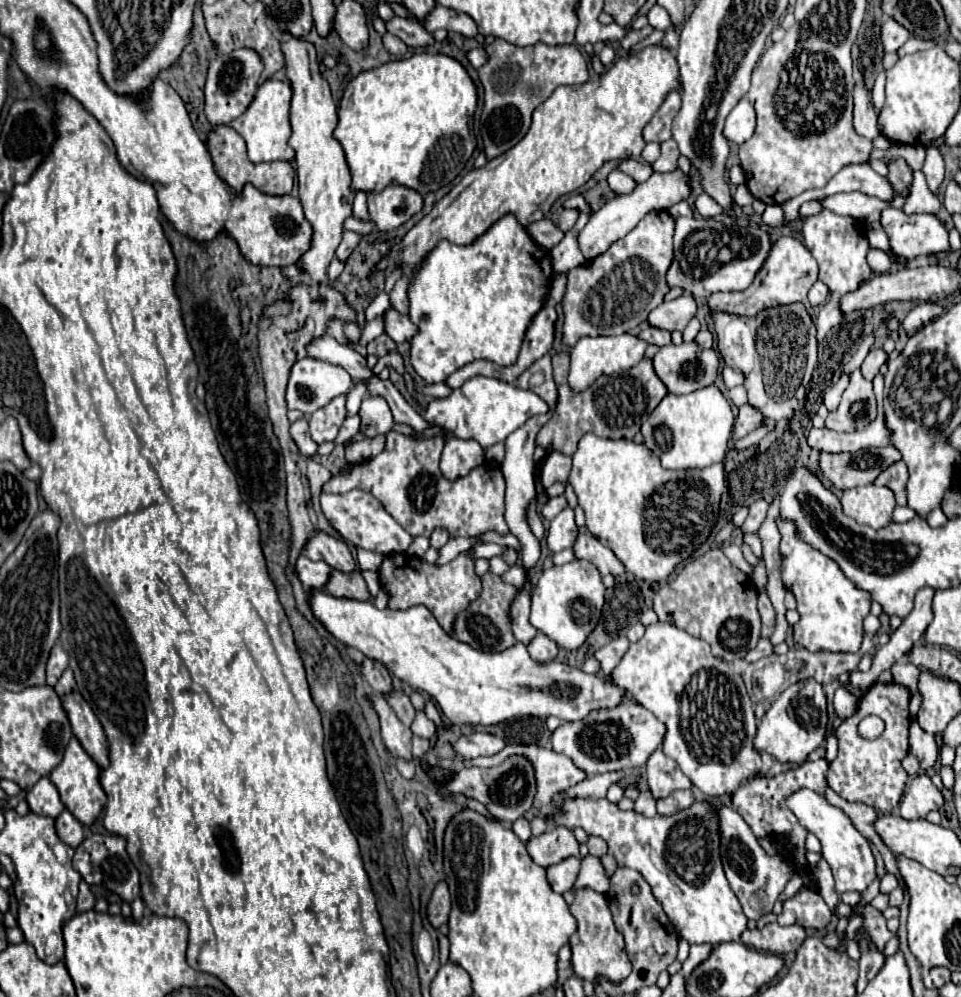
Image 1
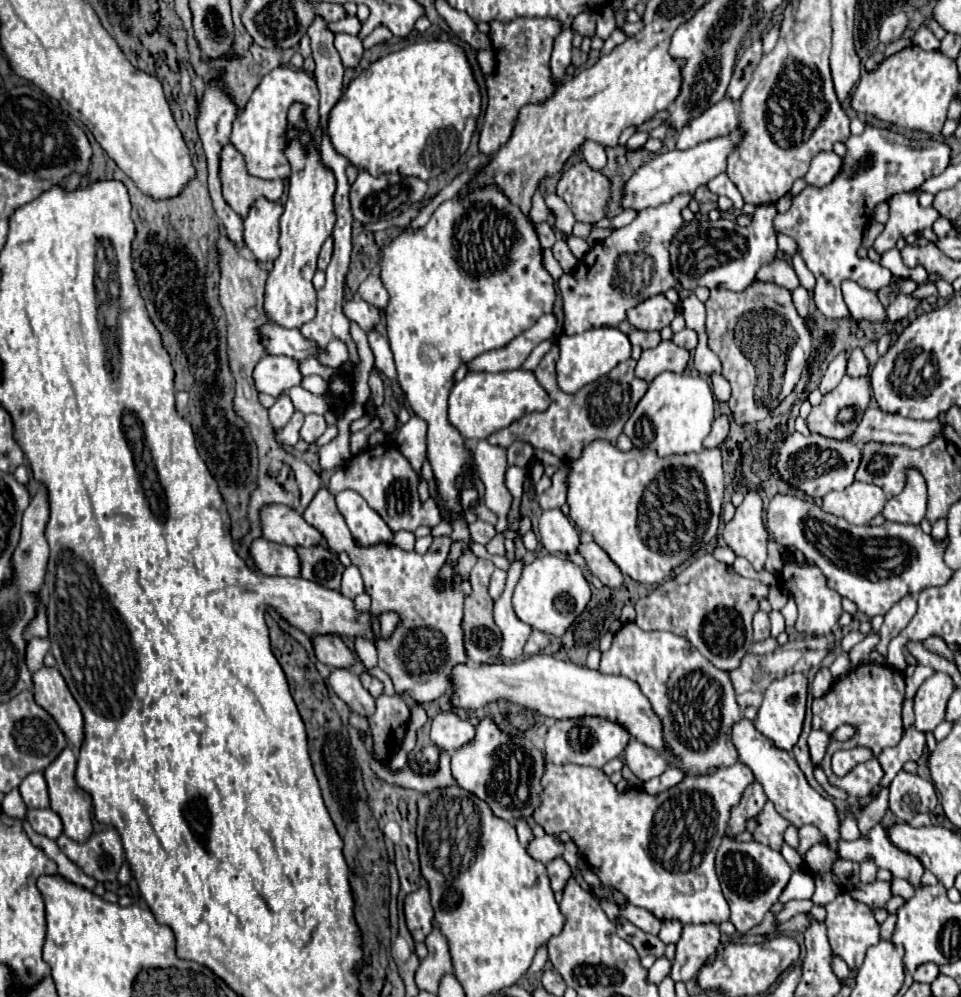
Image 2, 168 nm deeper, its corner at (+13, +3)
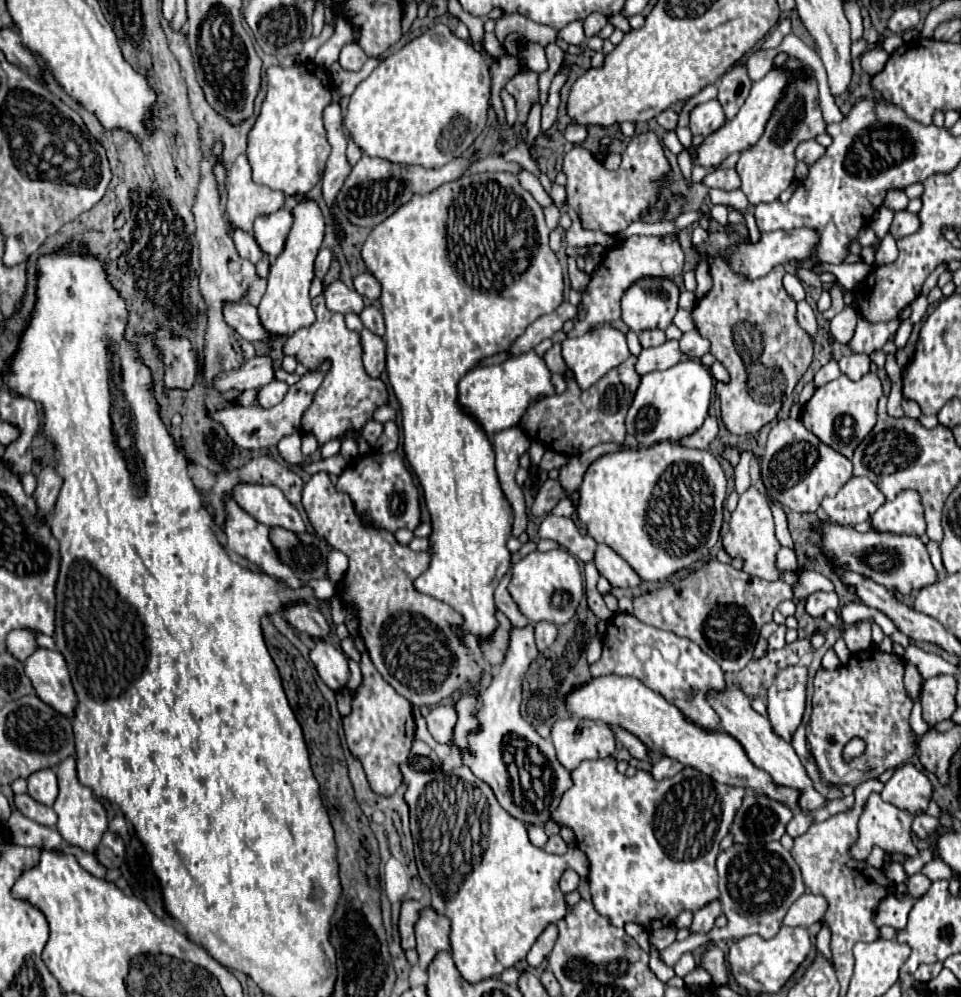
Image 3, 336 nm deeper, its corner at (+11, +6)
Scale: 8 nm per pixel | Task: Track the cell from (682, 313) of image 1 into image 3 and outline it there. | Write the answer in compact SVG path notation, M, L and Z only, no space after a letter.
M646 277L646 281L638 281L632 285L622 297L622 319L632 331L644 329L666 329L672 323L672 317L678 309L678 287L674 281L662 281L658 277Z

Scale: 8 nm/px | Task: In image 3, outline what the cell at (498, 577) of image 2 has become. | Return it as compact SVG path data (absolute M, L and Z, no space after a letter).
M506 573L506 575L502 577L502 581L500 581L500 585L496 587L494 603L496 603L496 607L512 621L514 627L522 627L522 625L528 623L528 619L518 611L514 599L510 597L510 593L508 593L508 583L510 583L510 573Z

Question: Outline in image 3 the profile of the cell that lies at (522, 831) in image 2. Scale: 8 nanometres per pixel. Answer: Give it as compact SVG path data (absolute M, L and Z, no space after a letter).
M528 825L528 837L530 837L530 841L532 841L536 847L544 847L544 843L548 841L544 829L538 827L538 825Z

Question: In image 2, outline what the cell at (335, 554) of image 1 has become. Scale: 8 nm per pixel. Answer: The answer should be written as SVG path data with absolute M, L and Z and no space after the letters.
M264 504L260 508L262 538L286 546L314 546L320 542L320 532L310 526L296 510L282 504Z

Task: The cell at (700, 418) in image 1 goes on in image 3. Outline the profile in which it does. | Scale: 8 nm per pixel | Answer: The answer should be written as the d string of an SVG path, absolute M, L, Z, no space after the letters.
M680 361L666 371L652 371L642 375L640 387L626 415L626 431L644 447L658 441L680 441L696 433L708 417L714 379L698 361Z

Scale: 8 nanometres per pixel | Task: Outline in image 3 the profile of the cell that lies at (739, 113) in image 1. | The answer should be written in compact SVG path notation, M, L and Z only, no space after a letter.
M710 99L708 103L698 105L690 113L690 131L692 131L692 135L708 137L710 133L718 131L724 123L726 123L726 115L724 115L724 109L722 109L718 99Z

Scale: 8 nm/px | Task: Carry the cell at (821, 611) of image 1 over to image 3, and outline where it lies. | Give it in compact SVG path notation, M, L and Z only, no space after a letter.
M816 591L806 599L806 613L812 617L824 617L828 609L838 609L838 595Z

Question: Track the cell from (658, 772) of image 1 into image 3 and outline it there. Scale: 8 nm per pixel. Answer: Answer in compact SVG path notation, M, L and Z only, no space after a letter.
M618 727L618 729L616 729L616 739L630 751L632 757L642 759L642 761L648 761L648 759L650 759L646 745L644 745L638 737L634 737L632 733L628 733L626 729L620 729L620 727Z

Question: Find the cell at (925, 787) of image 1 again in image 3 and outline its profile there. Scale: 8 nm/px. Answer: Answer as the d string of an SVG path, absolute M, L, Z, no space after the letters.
M906 763L896 769L880 795L886 803L892 803L916 817L922 815L932 801L932 783L912 763Z

